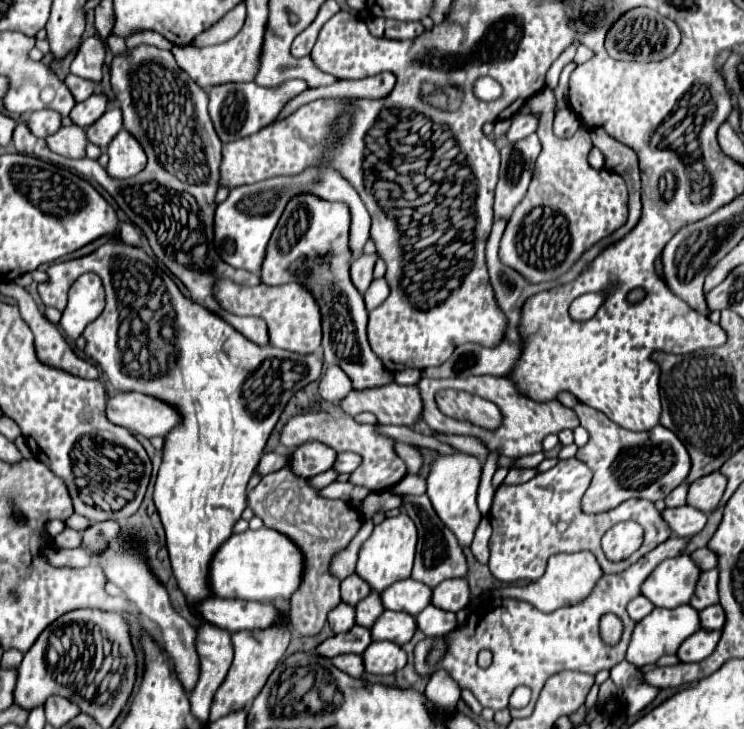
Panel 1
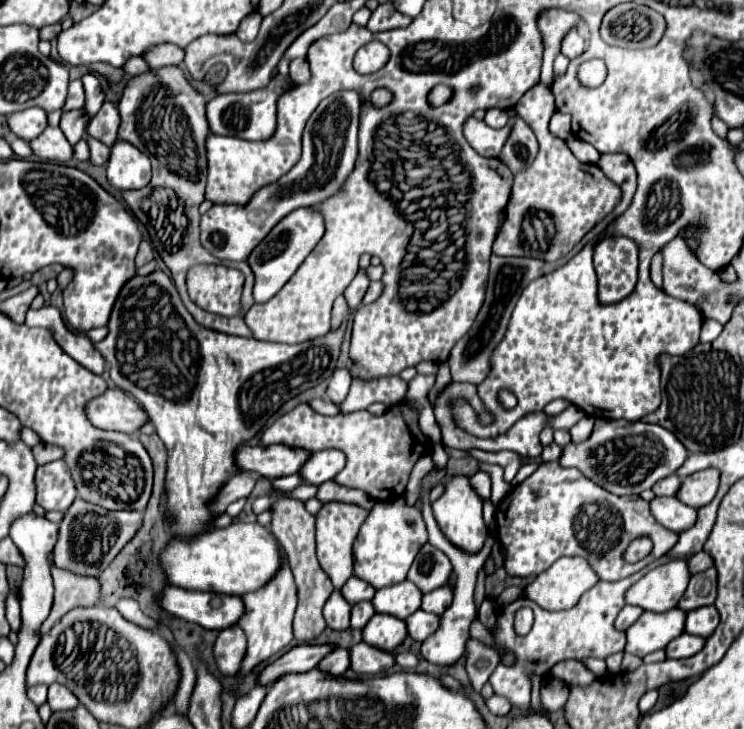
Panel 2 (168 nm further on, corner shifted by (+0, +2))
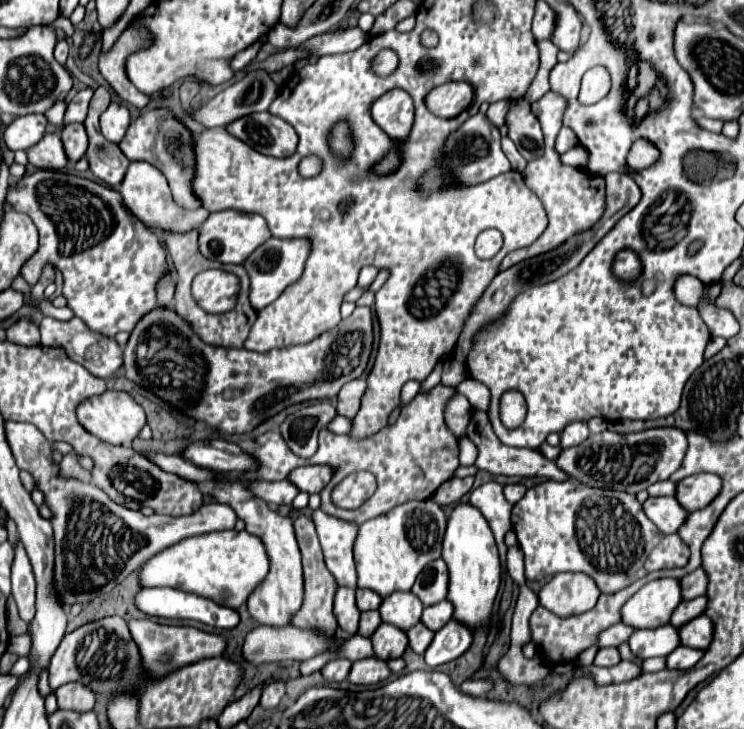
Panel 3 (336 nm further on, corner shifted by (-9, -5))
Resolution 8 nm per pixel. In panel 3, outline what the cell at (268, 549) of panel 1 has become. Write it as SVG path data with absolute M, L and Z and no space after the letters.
M223 530L189 536L171 548L157 552L143 564L139 572L139 584L143 588L179 588L183 592L193 592L197 596L209 598L217 604L225 604L227 608L239 608L247 602L249 592L253 592L253 588L265 578L267 572L269 558L265 554L263 542L257 536L251 536L245 530Z

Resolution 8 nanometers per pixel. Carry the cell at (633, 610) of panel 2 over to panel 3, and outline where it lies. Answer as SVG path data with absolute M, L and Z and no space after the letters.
M623 622L607 628L605 632L601 632L601 636L597 638L597 646L603 648L603 646L619 646L621 642L629 640L629 636L633 634L635 630L631 626L625 626Z

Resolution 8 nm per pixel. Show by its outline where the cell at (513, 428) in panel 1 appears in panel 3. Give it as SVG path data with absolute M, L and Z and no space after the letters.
M473 412L471 424L467 428L467 436L477 444L479 448L479 458L475 462L477 468L487 470L495 476L525 476L525 478L549 478L549 480L569 480L569 476L559 470L555 466L553 460L547 460L543 454L539 454L537 450L529 450L529 448L509 448L505 444L499 442L499 438L495 436L489 418L485 416L485 412Z

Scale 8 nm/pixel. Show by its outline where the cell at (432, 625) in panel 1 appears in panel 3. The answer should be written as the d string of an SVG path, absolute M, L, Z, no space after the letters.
M419 622L419 624L415 624L413 628L409 628L409 630L407 630L409 648L411 648L415 654L423 654L423 652L429 648L429 644L431 644L433 636L435 636L435 634Z

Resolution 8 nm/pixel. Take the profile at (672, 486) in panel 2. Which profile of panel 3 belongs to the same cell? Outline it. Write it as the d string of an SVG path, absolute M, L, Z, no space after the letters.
M661 480L661 482L657 482L657 484L653 484L653 486L649 486L649 494L651 496L675 496L675 482L671 482L671 480Z

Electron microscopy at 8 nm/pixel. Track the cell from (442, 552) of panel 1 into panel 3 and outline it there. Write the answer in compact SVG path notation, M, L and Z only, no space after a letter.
M439 558L423 568L423 572L417 576L411 592L423 602L423 606L433 606L433 604L445 600L447 584L449 584L447 564Z

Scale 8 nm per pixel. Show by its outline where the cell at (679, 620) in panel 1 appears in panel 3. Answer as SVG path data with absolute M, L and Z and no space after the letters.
M671 624L653 630L635 630L629 638L629 646L633 656L643 660L653 656L667 656L679 646L679 632Z

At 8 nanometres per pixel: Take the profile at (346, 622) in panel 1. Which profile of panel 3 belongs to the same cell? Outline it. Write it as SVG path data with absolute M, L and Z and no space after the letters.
M337 588L333 614L337 618L339 628L343 628L349 634L357 634L357 624L359 624L361 612L355 604L355 588Z

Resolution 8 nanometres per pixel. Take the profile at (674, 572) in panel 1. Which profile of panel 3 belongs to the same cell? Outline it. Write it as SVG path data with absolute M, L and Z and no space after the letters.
M661 578L645 584L621 608L621 622L641 630L667 624L681 602L681 586L675 578Z

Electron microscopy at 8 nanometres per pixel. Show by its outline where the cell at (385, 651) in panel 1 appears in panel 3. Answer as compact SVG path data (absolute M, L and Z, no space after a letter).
M365 658L365 660L357 660L351 666L349 672L349 682L351 684L363 684L363 686L371 686L371 684L379 684L383 680L387 680L391 676L387 664L379 658Z

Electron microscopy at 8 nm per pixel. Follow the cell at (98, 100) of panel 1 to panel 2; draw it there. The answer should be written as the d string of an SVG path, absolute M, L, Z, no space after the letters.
M84 109L66 111L66 113L62 115L62 121L60 121L60 129L64 131L66 139L68 139L72 145L76 145L76 143L84 137L86 125L88 125L88 113L84 113Z

